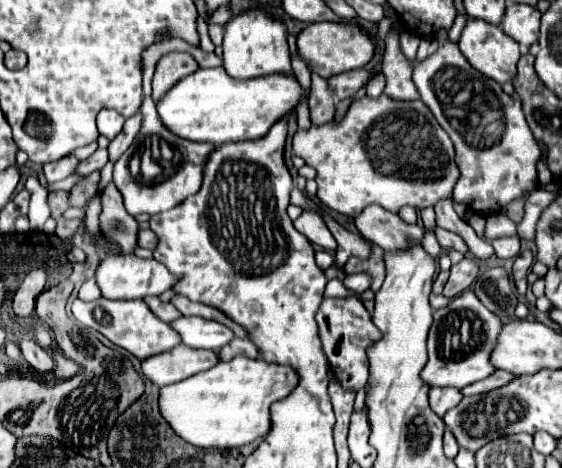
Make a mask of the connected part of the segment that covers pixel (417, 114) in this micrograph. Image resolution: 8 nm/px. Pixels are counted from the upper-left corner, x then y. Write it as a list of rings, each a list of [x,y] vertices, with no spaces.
[[[367,95],[353,99],[341,121],[331,119],[325,125],[311,125],[305,131],[297,131],[293,135],[293,153],[317,171],[317,199],[327,209],[349,217],[357,217],[371,203],[379,203],[393,213],[403,205],[413,205],[415,209],[433,207],[439,199],[451,197],[453,185],[459,179],[453,143],[421,99],[397,101],[387,95],[379,95],[379,99]]]

